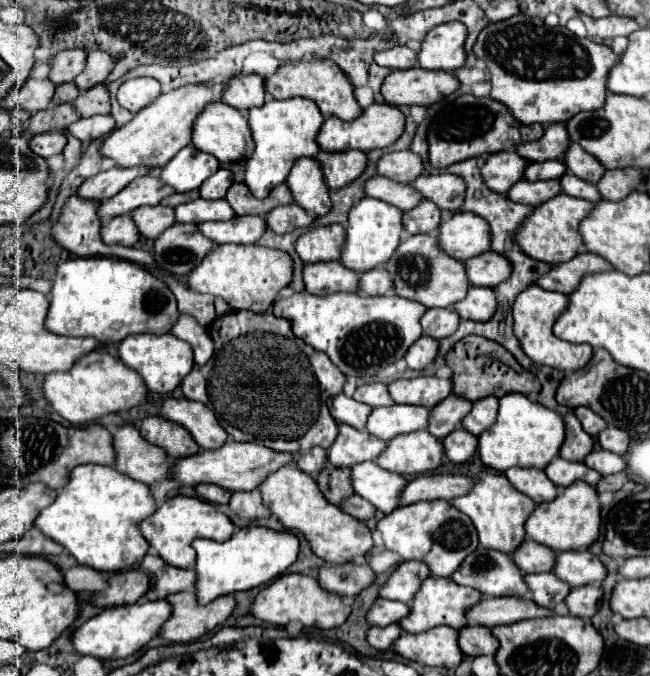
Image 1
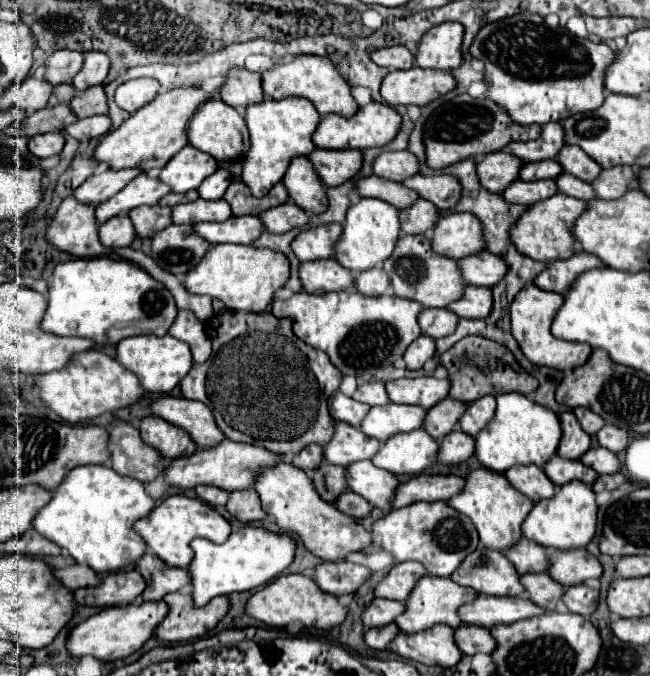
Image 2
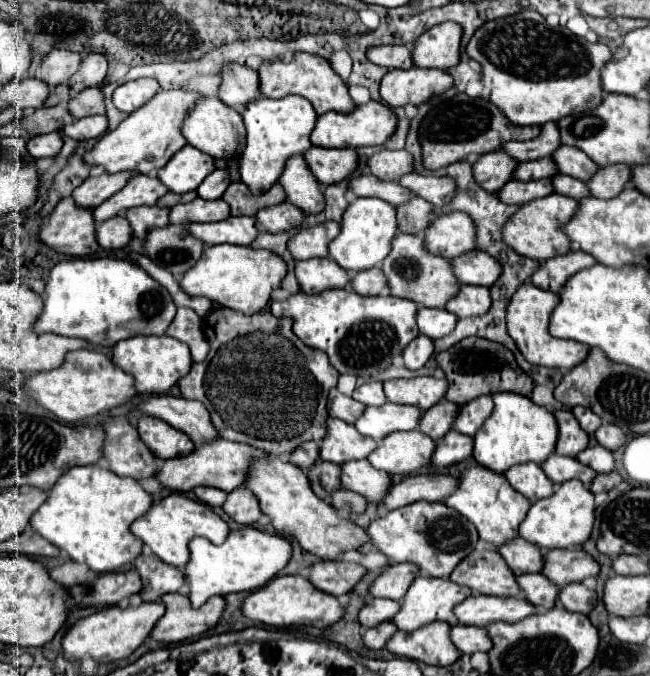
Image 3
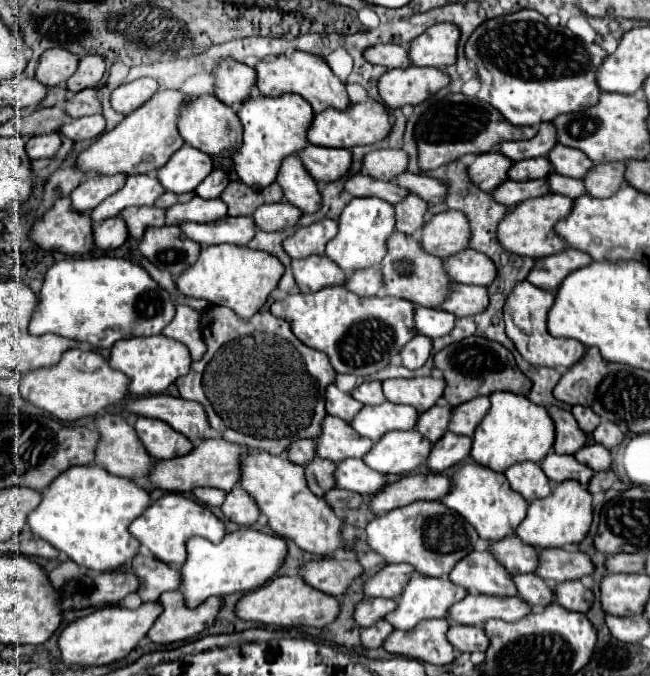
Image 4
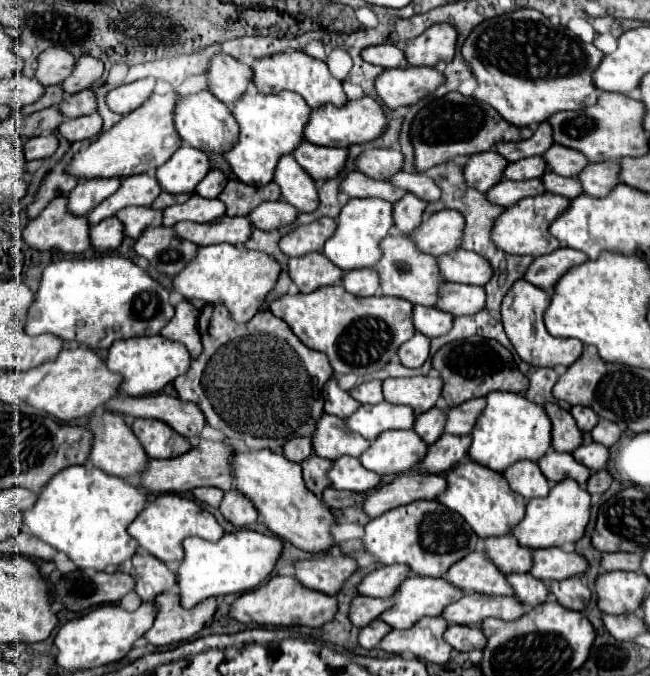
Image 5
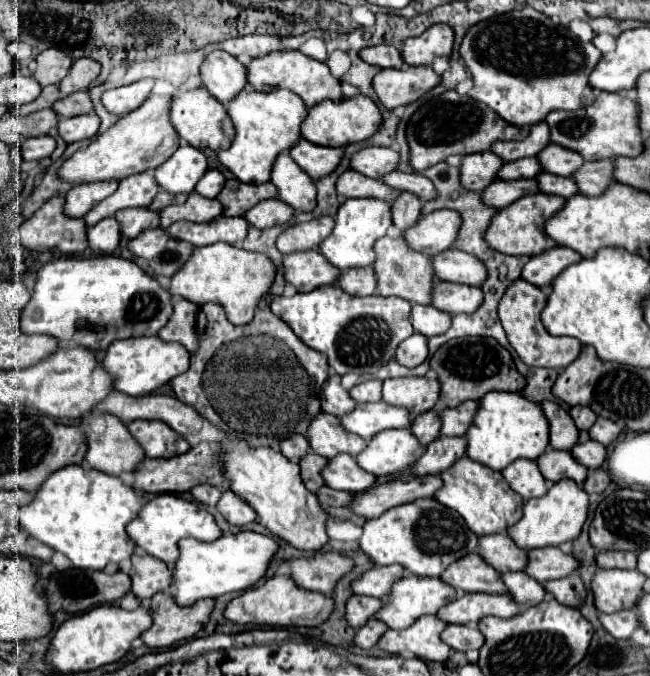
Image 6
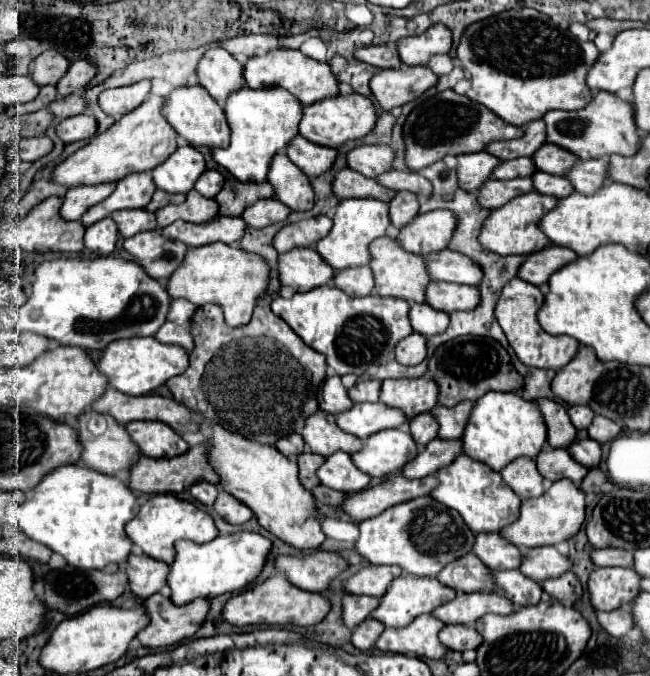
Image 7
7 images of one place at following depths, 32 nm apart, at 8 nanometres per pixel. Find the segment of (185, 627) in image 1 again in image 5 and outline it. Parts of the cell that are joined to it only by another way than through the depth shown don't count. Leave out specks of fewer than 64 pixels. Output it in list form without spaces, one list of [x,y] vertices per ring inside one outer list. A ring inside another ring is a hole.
[[[162,592],[154,604],[158,608],[158,616],[154,626],[144,634],[144,638],[154,646],[170,646],[192,640],[202,628],[210,626],[218,606],[216,598],[208,598],[196,608],[186,610],[176,592]]]

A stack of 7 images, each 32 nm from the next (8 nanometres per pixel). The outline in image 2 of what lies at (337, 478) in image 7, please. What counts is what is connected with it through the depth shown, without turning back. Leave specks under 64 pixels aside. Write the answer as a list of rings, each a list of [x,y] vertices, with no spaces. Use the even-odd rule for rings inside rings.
[[[370,460],[350,464],[346,470],[348,486],[352,492],[364,496],[370,504],[374,504],[380,510],[392,510],[394,492],[402,484],[396,474],[376,468]]]

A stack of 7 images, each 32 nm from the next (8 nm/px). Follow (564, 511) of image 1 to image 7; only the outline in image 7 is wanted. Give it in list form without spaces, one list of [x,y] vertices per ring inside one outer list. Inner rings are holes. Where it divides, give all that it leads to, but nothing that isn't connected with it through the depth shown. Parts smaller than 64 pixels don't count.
[[[564,478],[554,482],[542,496],[522,500],[520,518],[508,528],[504,528],[500,534],[518,548],[554,546],[576,536],[584,518],[586,518],[586,494],[572,480]]]

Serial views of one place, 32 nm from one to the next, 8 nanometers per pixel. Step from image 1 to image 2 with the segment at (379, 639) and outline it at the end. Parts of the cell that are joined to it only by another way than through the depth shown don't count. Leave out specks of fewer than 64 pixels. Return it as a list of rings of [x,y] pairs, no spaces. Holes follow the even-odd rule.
[[[388,624],[388,626],[378,626],[378,628],[370,628],[366,632],[366,644],[374,650],[386,650],[388,644],[396,638],[396,634],[400,632],[400,628],[396,624]]]

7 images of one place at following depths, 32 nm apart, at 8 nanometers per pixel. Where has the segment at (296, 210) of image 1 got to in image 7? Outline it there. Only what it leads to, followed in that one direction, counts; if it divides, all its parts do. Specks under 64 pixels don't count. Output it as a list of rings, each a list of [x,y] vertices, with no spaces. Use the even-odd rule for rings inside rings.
[[[268,198],[268,200],[258,200],[256,204],[248,206],[244,210],[242,218],[252,228],[264,228],[264,226],[270,226],[274,222],[284,222],[288,214],[290,214],[290,208],[286,208],[276,198]]]

